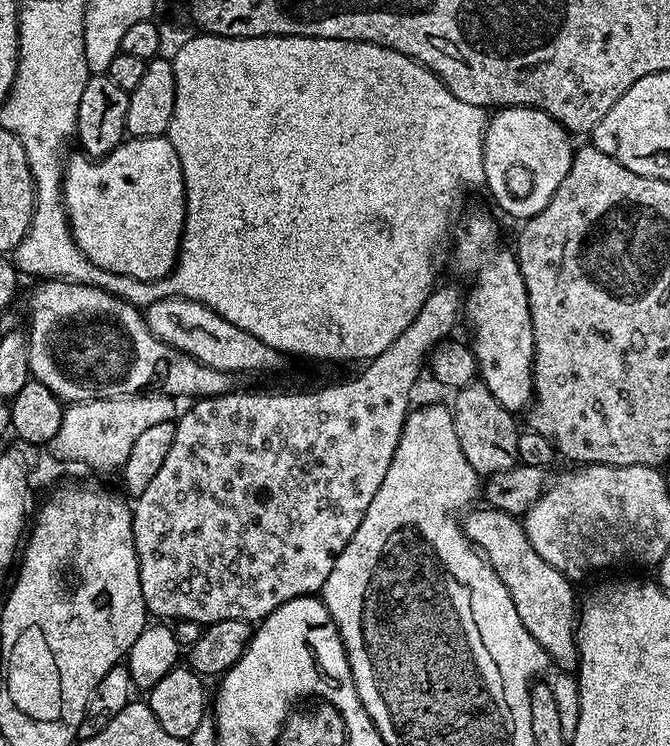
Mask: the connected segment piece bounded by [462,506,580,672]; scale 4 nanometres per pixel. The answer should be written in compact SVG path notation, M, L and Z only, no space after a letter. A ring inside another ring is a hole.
M489 506L473 507L462 516L464 536L472 541L489 566L502 578L502 586L510 590L514 598L514 610L522 618L522 626L530 630L534 642L542 646L549 661L561 672L572 672L577 667L580 655L576 649L576 621L578 600L573 581L563 576L534 546L526 534L523 523L515 515Z

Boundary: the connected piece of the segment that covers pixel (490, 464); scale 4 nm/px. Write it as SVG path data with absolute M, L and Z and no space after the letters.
M482 382L465 385L455 393L456 404L452 408L454 430L460 439L460 449L475 470L477 477L489 478L496 472L508 471L518 464L518 438L520 432L516 428L517 417L508 412L490 394L490 390Z

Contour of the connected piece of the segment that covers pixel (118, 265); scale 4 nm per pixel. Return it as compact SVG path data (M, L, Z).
M167 135L125 139L108 156L69 155L64 166L64 209L80 253L116 276L160 280L176 266L186 198L178 154Z

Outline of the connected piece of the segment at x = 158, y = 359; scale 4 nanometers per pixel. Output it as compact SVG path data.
M41 279L40 284L32 292L32 297L28 300L28 328L26 327L26 335L28 337L28 358L29 366L32 371L31 379L42 382L55 395L59 396L64 402L77 402L98 399L114 399L121 396L134 396L145 391L144 388L149 384L149 389L159 390L163 395L173 398L181 398L180 396L192 396L191 398L207 398L210 396L224 396L228 392L233 391L234 380L233 373L223 372L222 370L214 370L205 364L199 364L194 358L190 358L190 354L185 352L177 352L175 348L169 348L163 344L158 337L150 330L145 313L136 305L126 302L117 296L111 296L106 290L95 288L89 284L75 284L69 280L46 280Z

